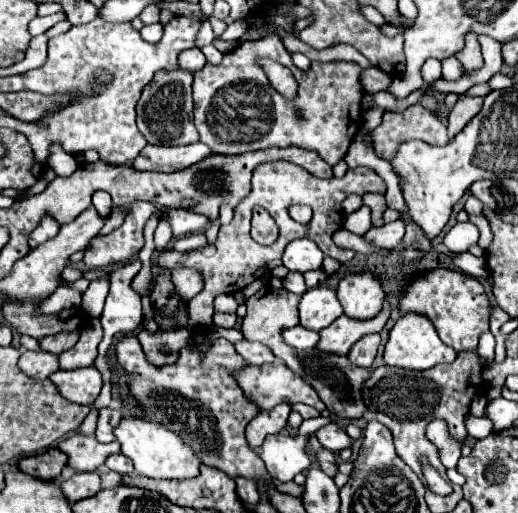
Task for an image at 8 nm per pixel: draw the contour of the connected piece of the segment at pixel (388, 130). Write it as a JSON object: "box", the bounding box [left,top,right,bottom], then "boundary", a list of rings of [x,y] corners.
{"box":[373,105,449,161],"boundary":[[[411,105],[403,113],[385,113],[381,125],[373,131],[373,143],[379,157],[391,161],[397,145],[405,139],[421,139],[429,145],[449,142],[447,124],[421,105]]]}

